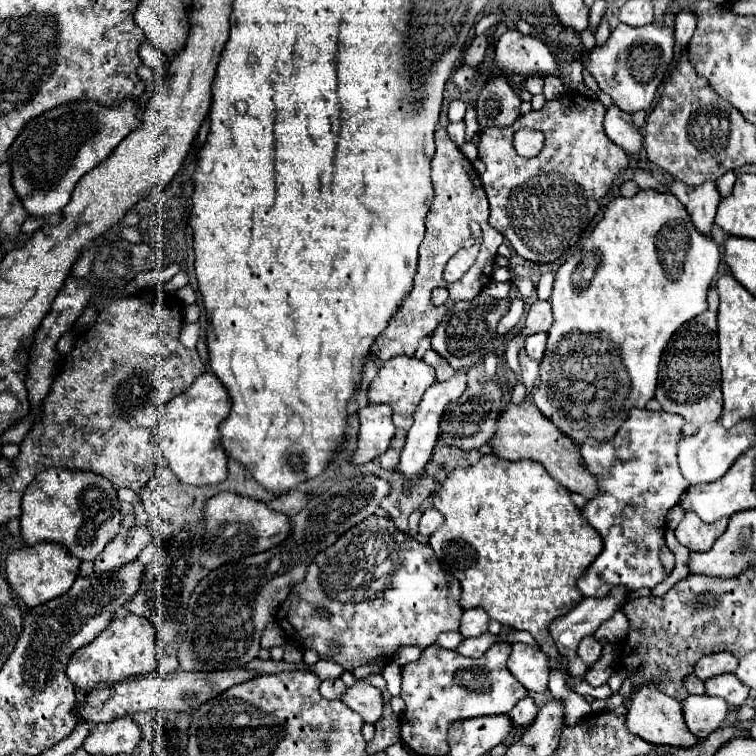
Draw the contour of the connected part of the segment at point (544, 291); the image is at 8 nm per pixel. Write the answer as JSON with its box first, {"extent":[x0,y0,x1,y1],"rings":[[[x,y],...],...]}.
{"extent":[537,272,553,300],"rings":[[[543,272],[541,278],[539,278],[539,284],[537,284],[539,300],[549,300],[551,290],[553,290],[553,274],[551,272]]]}

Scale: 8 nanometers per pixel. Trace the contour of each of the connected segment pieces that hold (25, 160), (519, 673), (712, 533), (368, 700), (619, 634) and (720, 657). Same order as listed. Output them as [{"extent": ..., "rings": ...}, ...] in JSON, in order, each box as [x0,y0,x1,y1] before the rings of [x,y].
[{"extent":[11,98,141,218],"rings":[[[133,98],[117,106],[103,106],[93,100],[73,100],[47,110],[23,126],[11,144],[11,184],[27,216],[51,218],[61,216],[61,208],[71,198],[75,184],[89,170],[99,166],[119,142],[141,126],[137,118],[139,104]]]},{"extent":[507,642,549,692],"rings":[[[521,642],[511,644],[507,668],[529,692],[547,690],[549,658],[541,650],[533,650],[531,646],[521,644]]]},{"extent":[675,512,727,552],"rings":[[[685,512],[683,520],[675,528],[675,536],[677,536],[679,544],[689,548],[691,552],[707,552],[713,546],[715,538],[725,528],[727,528],[727,518],[711,522],[711,524],[705,524],[695,514]]]},{"extent":[343,682,383,724],"rings":[[[355,682],[343,696],[343,702],[359,712],[365,722],[375,724],[383,716],[383,692],[365,682]]]},{"extent":[593,610,629,642],"rings":[[[617,610],[593,636],[595,640],[601,640],[601,638],[607,638],[609,642],[621,642],[629,632],[629,620],[625,618],[625,614],[621,610]]]},{"extent":[695,652,737,680],"rings":[[[717,652],[717,654],[707,654],[695,664],[695,676],[701,680],[713,678],[717,674],[733,672],[737,666],[737,658],[731,652]]]}]

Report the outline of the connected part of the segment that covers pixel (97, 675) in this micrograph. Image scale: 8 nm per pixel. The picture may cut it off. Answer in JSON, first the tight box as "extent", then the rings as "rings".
{"extent":[65,614,159,692],"rings":[[[127,614],[123,618],[113,618],[109,626],[91,644],[79,648],[71,656],[65,672],[77,688],[81,688],[83,692],[91,692],[97,684],[117,684],[127,678],[153,672],[157,664],[159,646],[155,642],[153,624],[141,616]]]}

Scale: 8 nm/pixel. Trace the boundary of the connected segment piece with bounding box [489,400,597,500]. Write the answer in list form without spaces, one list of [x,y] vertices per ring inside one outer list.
[[[525,400],[523,404],[509,402],[507,408],[497,416],[495,426],[497,426],[497,430],[495,430],[493,438],[489,440],[491,452],[495,456],[505,458],[505,460],[521,460],[521,458],[535,460],[535,462],[543,464],[545,470],[549,472],[549,476],[555,478],[567,490],[577,492],[577,494],[585,496],[587,500],[597,494],[595,480],[591,478],[591,474],[587,474],[587,470],[583,470],[583,466],[579,462],[579,452],[575,450],[575,444],[571,442],[571,438],[565,436],[549,418],[543,418],[539,408],[531,400]]]

